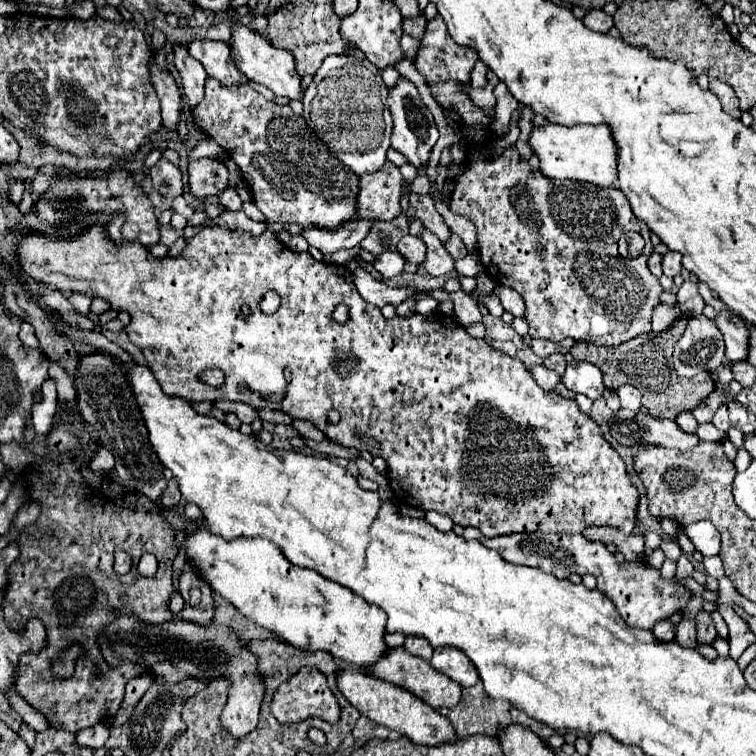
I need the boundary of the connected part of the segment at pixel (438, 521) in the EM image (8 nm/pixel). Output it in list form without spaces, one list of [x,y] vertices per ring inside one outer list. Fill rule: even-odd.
[[[429,512],[429,522],[435,524],[439,530],[451,530],[453,528],[451,518],[443,516],[443,514],[437,514],[437,512]]]

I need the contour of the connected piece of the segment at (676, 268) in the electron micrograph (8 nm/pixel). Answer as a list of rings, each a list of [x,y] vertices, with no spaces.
[[[667,252],[663,256],[663,274],[673,278],[677,274],[681,274],[683,266],[681,266],[681,254],[679,252]]]

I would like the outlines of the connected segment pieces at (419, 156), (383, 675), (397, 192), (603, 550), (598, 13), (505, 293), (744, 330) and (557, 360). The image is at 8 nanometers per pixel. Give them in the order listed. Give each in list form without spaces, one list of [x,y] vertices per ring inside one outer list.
[[[399,78],[397,86],[389,90],[389,98],[387,98],[391,116],[393,116],[393,136],[391,136],[391,148],[395,148],[397,152],[401,152],[407,162],[411,166],[415,166],[417,170],[425,168],[429,164],[429,156],[433,146],[439,140],[439,132],[433,120],[433,114],[429,112],[429,108],[423,104],[423,100],[419,98],[419,92],[415,88],[413,82]]]
[[[395,648],[395,650],[389,650],[389,654],[383,658],[383,668],[379,670],[367,670],[369,674],[381,678],[381,680],[387,680],[391,684],[397,684],[401,688],[407,688],[411,694],[419,696],[423,702],[427,702],[429,706],[433,708],[441,708],[441,706],[447,706],[447,708],[453,708],[459,704],[461,700],[461,686],[457,682],[451,682],[451,678],[447,678],[445,674],[439,674],[435,672],[435,668],[423,660],[423,658],[417,658],[417,656],[411,656],[405,648]]]
[[[386,161],[375,174],[361,178],[361,192],[357,198],[359,216],[367,220],[395,220],[401,214],[403,176],[395,164]]]
[[[465,528],[463,538],[479,540],[487,548],[497,550],[511,564],[523,564],[523,566],[527,564],[543,572],[551,572],[557,578],[569,578],[571,574],[581,574],[581,576],[593,574],[597,578],[597,588],[615,602],[621,618],[635,628],[651,630],[657,620],[671,618],[675,612],[681,612],[687,606],[689,598],[693,596],[691,590],[681,586],[677,580],[661,578],[659,570],[651,568],[645,562],[619,564],[603,542],[591,542],[583,534],[519,532],[519,534],[503,534],[503,536],[487,538],[475,528]]]
[[[589,10],[583,18],[583,24],[595,32],[603,32],[607,34],[609,28],[613,26],[613,18],[609,14],[605,14],[603,10]]]
[[[497,286],[499,290],[499,300],[503,304],[503,308],[507,312],[511,312],[513,316],[523,316],[523,298],[519,298],[519,294],[515,294],[513,290],[507,290],[503,286]]]
[[[727,310],[717,312],[715,324],[719,326],[723,338],[725,338],[725,358],[729,364],[743,362],[749,356],[749,326],[741,320],[731,316]]]
[[[551,354],[551,356],[547,356],[547,358],[543,360],[543,364],[545,364],[549,370],[557,372],[559,376],[565,372],[565,358],[563,358],[563,354]]]

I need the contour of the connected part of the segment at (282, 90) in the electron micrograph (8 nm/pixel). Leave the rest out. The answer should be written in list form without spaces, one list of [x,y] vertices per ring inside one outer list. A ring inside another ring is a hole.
[[[235,24],[233,26],[233,36],[231,36],[231,56],[235,60],[235,64],[239,66],[239,70],[257,84],[267,86],[275,96],[285,96],[291,102],[293,100],[303,100],[303,88],[301,88],[301,76],[295,70],[295,58],[291,54],[291,50],[285,48],[273,48],[269,40],[265,40],[263,36],[259,36],[257,32],[245,28],[243,24]]]

